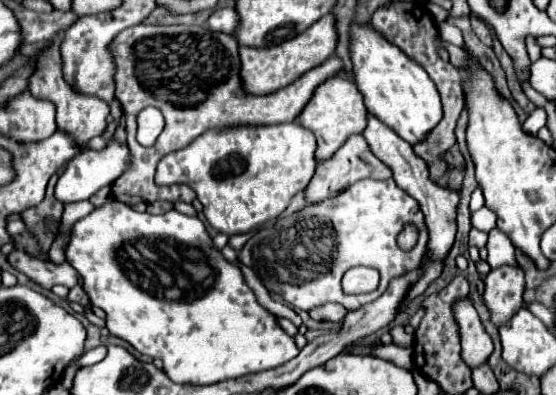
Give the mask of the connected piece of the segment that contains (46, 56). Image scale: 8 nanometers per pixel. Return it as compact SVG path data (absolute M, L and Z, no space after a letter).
M62 35L54 37L52 43L38 53L36 59L36 67L38 67L38 75L34 75L30 79L30 93L34 93L36 99L46 99L50 103L54 103L56 107L56 125L58 131L70 135L70 139L76 143L76 147L80 151L88 149L88 141L92 137L100 137L106 131L106 117L110 113L110 107L106 103L102 103L96 97L90 95L80 95L78 91L74 91L62 77L62 61L60 61L60 41Z

